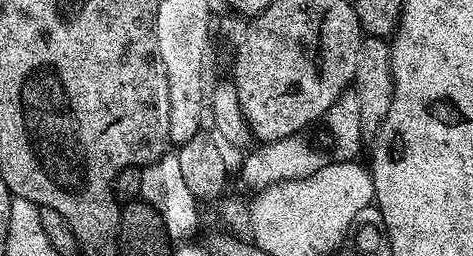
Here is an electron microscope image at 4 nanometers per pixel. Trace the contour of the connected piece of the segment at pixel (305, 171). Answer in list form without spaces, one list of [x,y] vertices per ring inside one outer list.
[[[349,94],[342,95],[332,108],[329,109],[325,117],[325,124],[333,138],[334,147],[331,150],[332,156],[324,154],[324,152],[315,148],[312,142],[307,138],[306,133],[292,134],[284,137],[283,140],[275,142],[260,143],[241,164],[241,174],[253,174],[259,176],[259,183],[256,189],[262,190],[267,186],[276,184],[276,182],[284,182],[286,180],[305,180],[309,179],[315,172],[319,171],[325,165],[332,163],[351,162],[357,158],[357,154],[363,145],[361,137],[361,119],[360,113],[357,111],[356,99]]]

